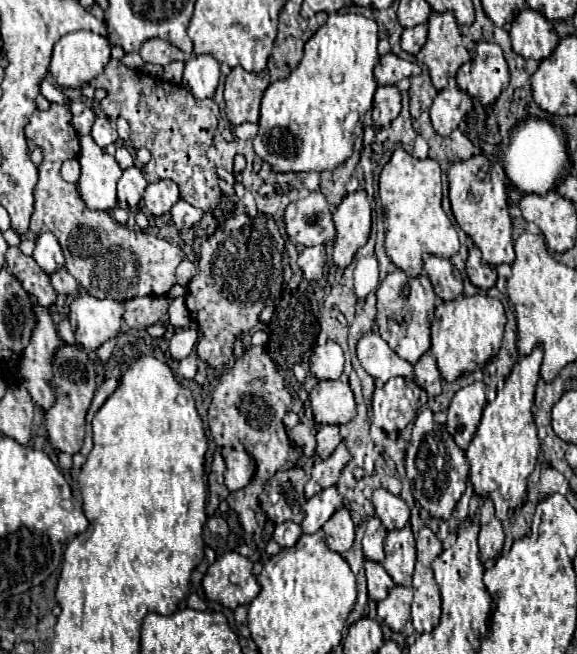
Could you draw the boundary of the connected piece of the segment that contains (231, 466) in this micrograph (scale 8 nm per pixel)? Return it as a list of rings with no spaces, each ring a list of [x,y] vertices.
[[[233,450],[231,454],[227,454],[225,464],[227,464],[225,486],[229,488],[229,492],[245,488],[249,484],[251,476],[255,474],[255,460],[245,450],[241,450],[241,452]]]

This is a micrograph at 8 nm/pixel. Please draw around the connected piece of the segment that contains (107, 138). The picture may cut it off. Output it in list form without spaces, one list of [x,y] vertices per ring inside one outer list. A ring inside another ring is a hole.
[[[99,114],[95,124],[93,124],[93,130],[91,130],[91,136],[93,140],[105,148],[109,144],[113,144],[117,140],[117,126],[115,126],[115,120],[111,120],[109,116],[105,114]]]

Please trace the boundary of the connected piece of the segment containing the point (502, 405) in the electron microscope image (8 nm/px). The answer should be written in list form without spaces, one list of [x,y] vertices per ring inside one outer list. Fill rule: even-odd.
[[[535,348],[529,356],[513,366],[503,388],[497,392],[495,402],[485,406],[479,430],[465,450],[473,490],[483,498],[493,500],[495,514],[501,522],[507,520],[509,510],[521,506],[527,500],[527,484],[537,466],[539,438],[533,422],[533,394],[539,380],[541,358],[541,348]]]

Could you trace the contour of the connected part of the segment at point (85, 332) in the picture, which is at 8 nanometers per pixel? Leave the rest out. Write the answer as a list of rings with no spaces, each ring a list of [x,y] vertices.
[[[89,294],[77,296],[69,310],[69,322],[77,342],[85,350],[97,350],[115,338],[121,328],[123,304],[117,300],[97,300]]]

